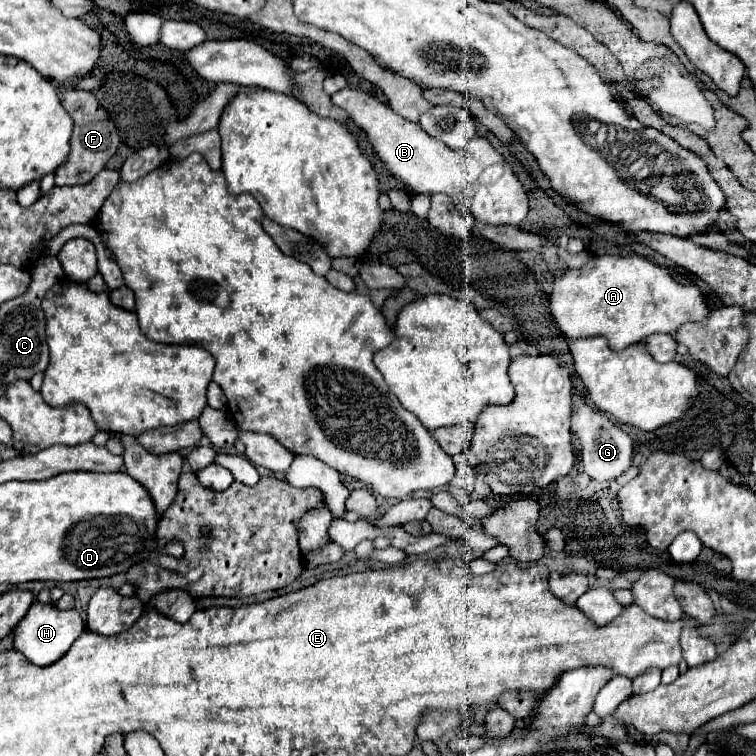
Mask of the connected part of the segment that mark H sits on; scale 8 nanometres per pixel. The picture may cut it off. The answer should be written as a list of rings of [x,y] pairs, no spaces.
[[[35,602],[27,616],[15,626],[15,650],[35,666],[49,666],[67,654],[81,632],[85,632],[85,622],[77,610],[59,610],[53,604]]]

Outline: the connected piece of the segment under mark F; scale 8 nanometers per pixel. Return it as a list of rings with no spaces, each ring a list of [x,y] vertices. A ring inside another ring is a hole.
[[[67,90],[61,94],[61,102],[63,102],[63,108],[71,114],[75,128],[73,128],[73,136],[71,136],[69,160],[55,172],[55,184],[57,186],[87,184],[95,174],[99,174],[105,168],[109,158],[115,156],[121,138],[117,134],[115,124],[109,118],[109,114],[101,108],[101,104],[97,102],[93,92]]]

